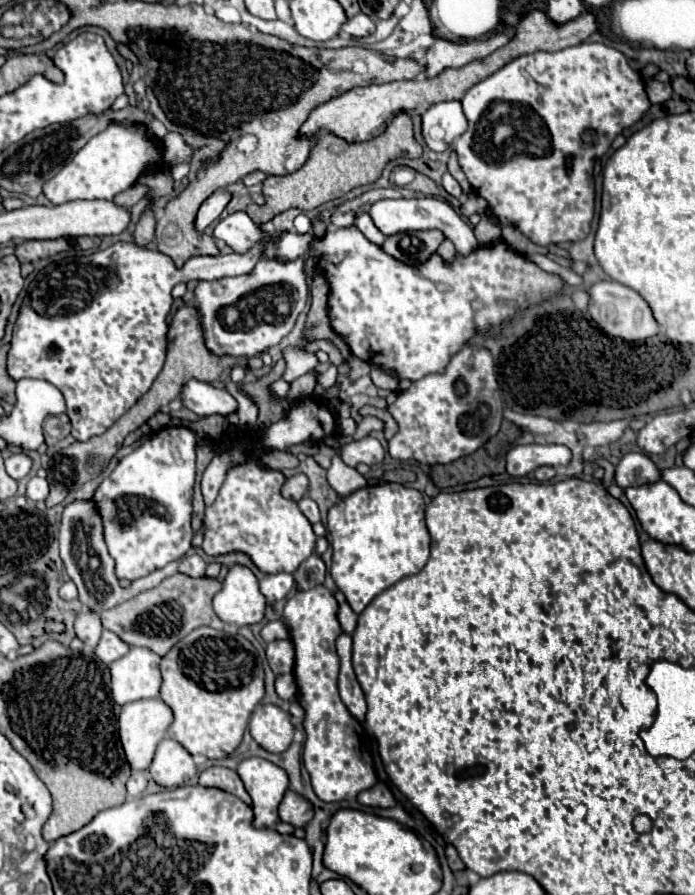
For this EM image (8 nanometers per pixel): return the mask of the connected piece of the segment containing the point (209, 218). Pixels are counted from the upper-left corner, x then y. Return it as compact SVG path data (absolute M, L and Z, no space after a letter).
M217 190L215 194L211 194L203 202L201 210L197 212L197 222L195 222L197 230L205 230L209 224L213 224L221 216L221 212L227 208L229 200L231 200L231 194L227 190Z

